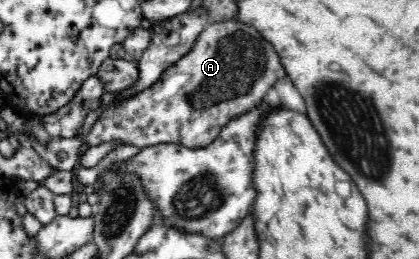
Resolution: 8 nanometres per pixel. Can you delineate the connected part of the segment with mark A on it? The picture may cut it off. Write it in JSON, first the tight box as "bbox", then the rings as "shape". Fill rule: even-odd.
{"bbox":[84,20,287,148],"shape":[[[238,20],[211,22],[200,32],[191,50],[164,71],[154,85],[130,99],[120,101],[120,105],[102,107],[100,117],[86,133],[84,141],[90,146],[121,141],[124,145],[136,145],[139,148],[160,143],[178,143],[189,148],[206,147],[229,121],[256,107],[263,100],[266,91],[276,86],[278,79],[282,77],[287,77],[286,68],[282,66],[274,46],[264,41],[260,30]]]}

